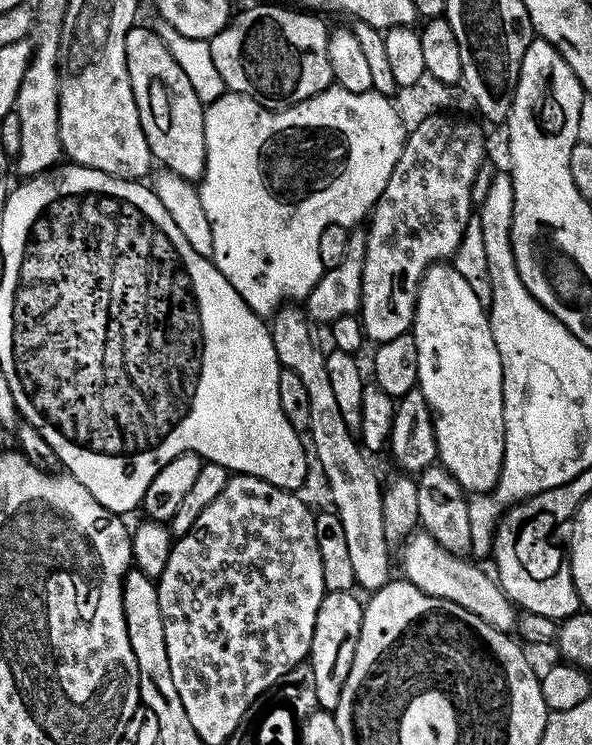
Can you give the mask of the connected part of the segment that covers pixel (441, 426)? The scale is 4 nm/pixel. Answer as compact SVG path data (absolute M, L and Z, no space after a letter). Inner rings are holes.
M448 262L432 264L431 267L424 272L423 279L420 280L420 290L416 299L416 313L412 319L412 327L410 335L414 338L414 342L418 346L418 390L426 398L426 402L432 411L432 421L434 422L434 434L436 435L436 454L439 463L446 471L451 474L455 480L460 483L465 493L476 494L480 488L480 328L482 332L482 324L476 320L468 320L465 324L443 324L442 321L447 318L448 312L452 312L456 308L456 304L472 303L474 306L481 303L478 294L474 294L474 290L470 290L470 286L466 286L466 278L462 278L458 274L458 270Z

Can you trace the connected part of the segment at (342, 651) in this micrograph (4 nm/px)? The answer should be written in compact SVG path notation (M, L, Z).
M355 591L325 592L322 606L318 606L318 618L314 618L314 638L310 663L314 670L314 694L317 705L323 711L335 713L344 696L344 683L358 664L358 634L362 630L364 604Z

